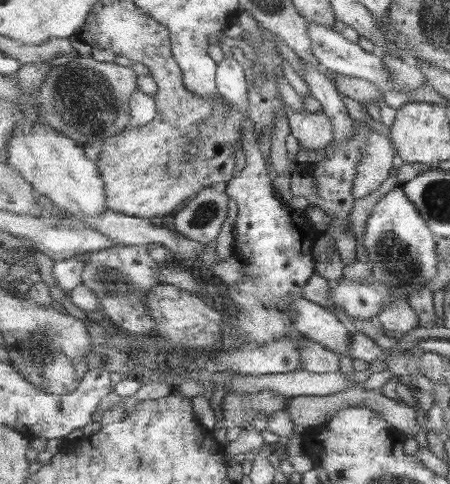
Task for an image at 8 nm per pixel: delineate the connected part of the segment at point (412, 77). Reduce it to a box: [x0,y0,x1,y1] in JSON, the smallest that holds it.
[382,54,430,90]

